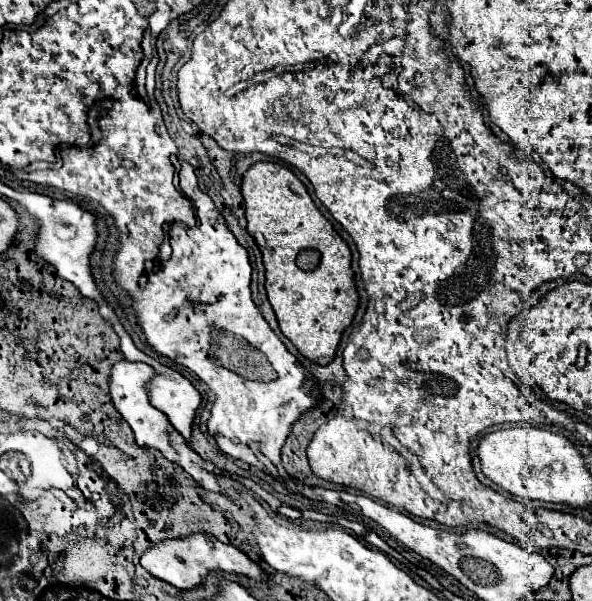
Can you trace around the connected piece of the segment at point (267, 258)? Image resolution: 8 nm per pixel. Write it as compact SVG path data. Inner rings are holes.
M261 161L247 169L241 193L247 231L265 237L265 245L261 247L267 277L265 289L281 333L303 357L319 365L329 365L335 357L341 335L347 325L351 325L359 305L347 243L319 213L305 185L293 175L293 171L279 163Z

